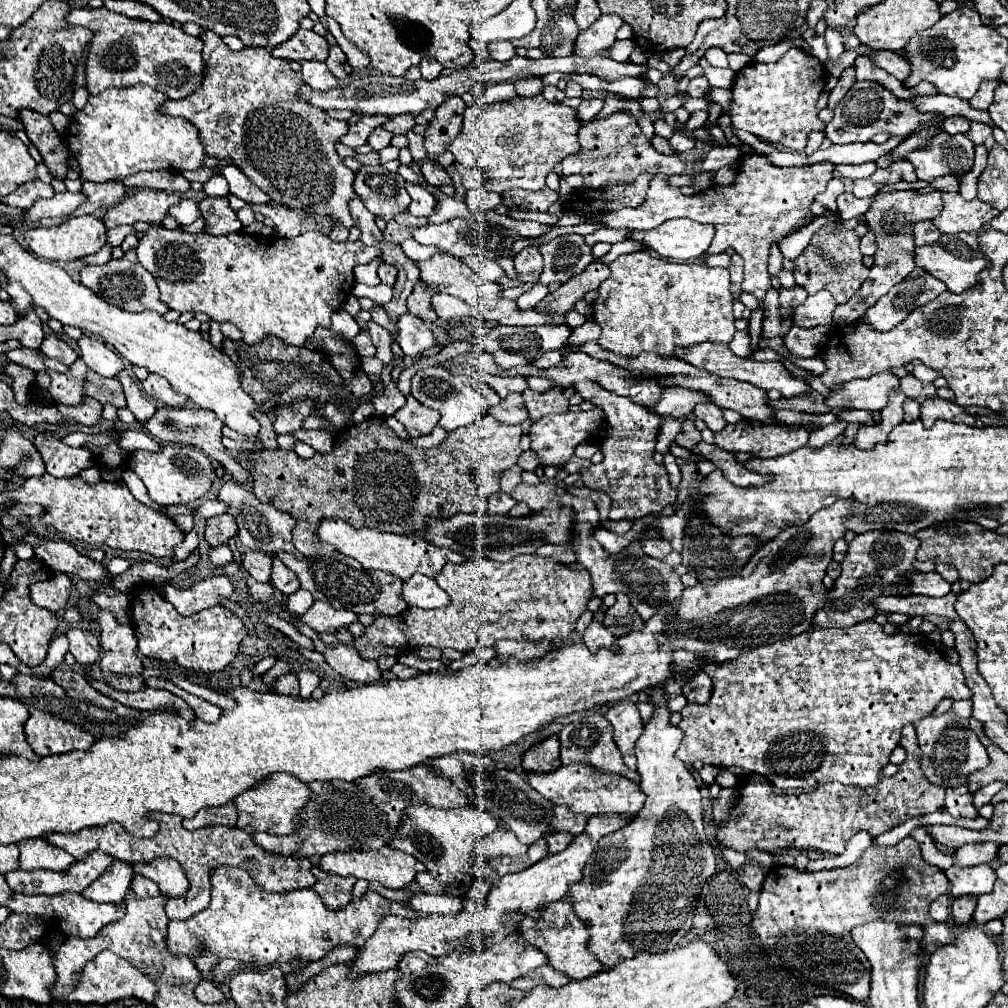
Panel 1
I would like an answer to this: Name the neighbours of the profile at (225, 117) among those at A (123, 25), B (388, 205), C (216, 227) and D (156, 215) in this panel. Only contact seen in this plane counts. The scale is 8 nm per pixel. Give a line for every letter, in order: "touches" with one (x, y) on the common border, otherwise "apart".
A: touches (202, 79)
B: touches (353, 182)
C: apart
D: apart

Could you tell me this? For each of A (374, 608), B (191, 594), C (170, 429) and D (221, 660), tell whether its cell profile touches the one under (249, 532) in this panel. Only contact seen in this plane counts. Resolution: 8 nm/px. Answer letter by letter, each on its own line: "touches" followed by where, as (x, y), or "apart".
A: touches (291, 554)
B: apart
C: touches (240, 484)
D: apart

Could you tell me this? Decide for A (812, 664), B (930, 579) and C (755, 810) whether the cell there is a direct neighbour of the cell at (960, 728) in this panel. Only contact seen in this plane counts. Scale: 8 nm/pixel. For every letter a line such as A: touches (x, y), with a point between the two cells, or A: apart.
A: touches (922, 718)
B: apart
C: touches (919, 761)

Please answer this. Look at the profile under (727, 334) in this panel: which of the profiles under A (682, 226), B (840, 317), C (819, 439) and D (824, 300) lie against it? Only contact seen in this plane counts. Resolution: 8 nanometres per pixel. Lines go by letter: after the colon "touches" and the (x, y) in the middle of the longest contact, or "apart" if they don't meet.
A: touches (668, 257)
B: apart
C: apart
D: apart

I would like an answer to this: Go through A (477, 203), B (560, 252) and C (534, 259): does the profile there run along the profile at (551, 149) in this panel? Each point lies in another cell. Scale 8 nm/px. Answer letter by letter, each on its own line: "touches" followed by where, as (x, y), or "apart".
A: touches (491, 191)
B: apart
C: apart

